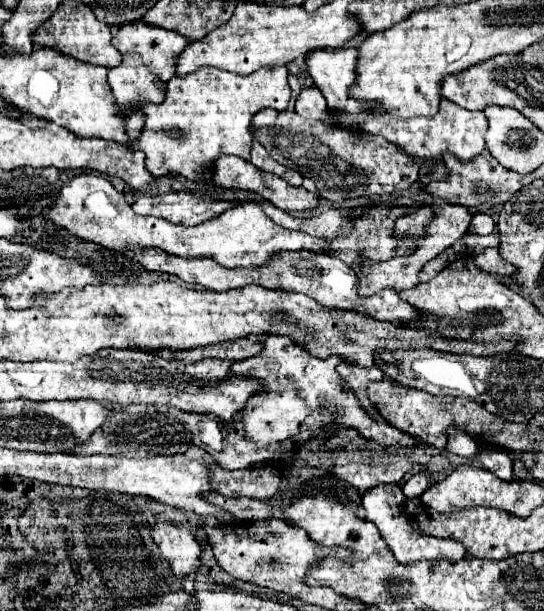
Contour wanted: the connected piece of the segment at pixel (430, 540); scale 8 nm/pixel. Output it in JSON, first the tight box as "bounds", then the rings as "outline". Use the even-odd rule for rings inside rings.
{"bounds":[361,485,467,563],"outline":[[[377,485],[373,489],[369,489],[365,495],[363,495],[363,501],[361,501],[365,513],[367,513],[367,521],[375,523],[381,537],[385,539],[385,543],[391,547],[395,559],[399,563],[413,563],[413,561],[419,561],[419,559],[447,559],[447,561],[459,561],[463,559],[467,553],[465,553],[465,547],[459,543],[459,541],[453,541],[453,539],[437,539],[437,537],[429,537],[425,533],[419,531],[415,519],[405,511],[405,495],[401,491],[399,485]]]}

